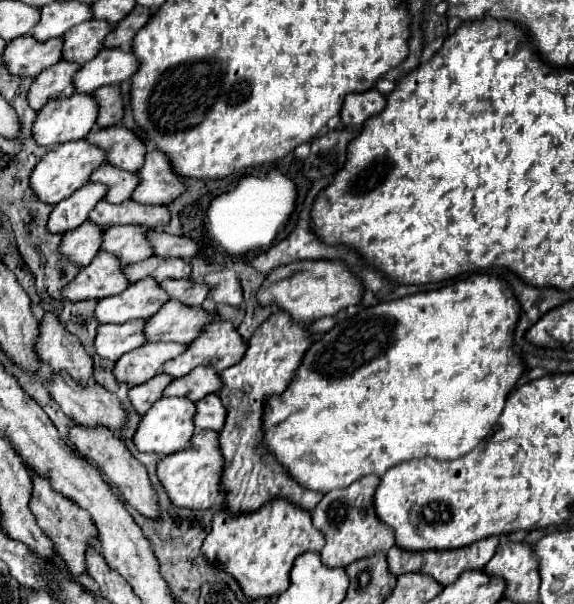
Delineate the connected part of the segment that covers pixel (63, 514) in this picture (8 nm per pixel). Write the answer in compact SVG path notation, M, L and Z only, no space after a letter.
M28 468L32 472L32 498L30 498L30 510L36 516L38 526L46 532L46 536L50 536L50 540L54 542L54 548L58 552L58 556L64 560L64 564L68 566L68 570L72 570L72 574L82 574L86 570L86 562L84 562L84 550L90 542L90 538L96 538L96 526L90 520L90 514L86 510L82 510L78 504L70 502L66 496L54 492L54 488L50 486L50 480L38 472L34 472L32 468Z

